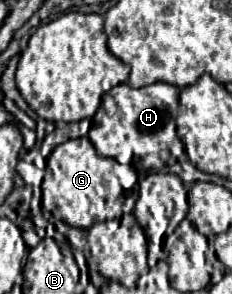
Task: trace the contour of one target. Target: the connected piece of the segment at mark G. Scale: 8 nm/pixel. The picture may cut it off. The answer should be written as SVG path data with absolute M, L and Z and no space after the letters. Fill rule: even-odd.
M84 136L56 146L46 160L42 207L70 226L90 228L96 222L121 218L123 211L120 208L126 202L130 210L132 202L136 200L136 184L138 175L132 164L122 165L112 158L98 156L90 138Z

